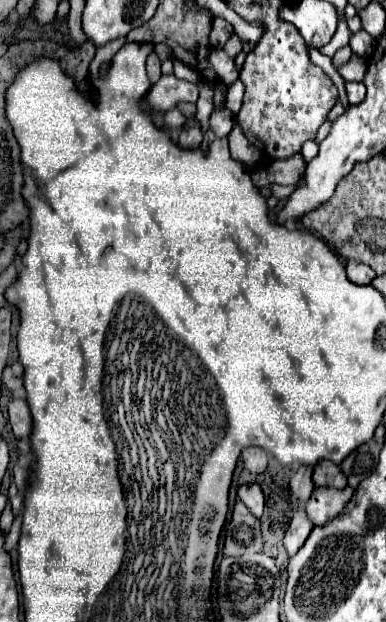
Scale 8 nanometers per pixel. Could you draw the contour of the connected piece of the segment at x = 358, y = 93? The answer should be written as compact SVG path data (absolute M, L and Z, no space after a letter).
M346 82L346 94L348 94L350 104L358 104L358 102L364 100L366 88L364 88L362 82Z

